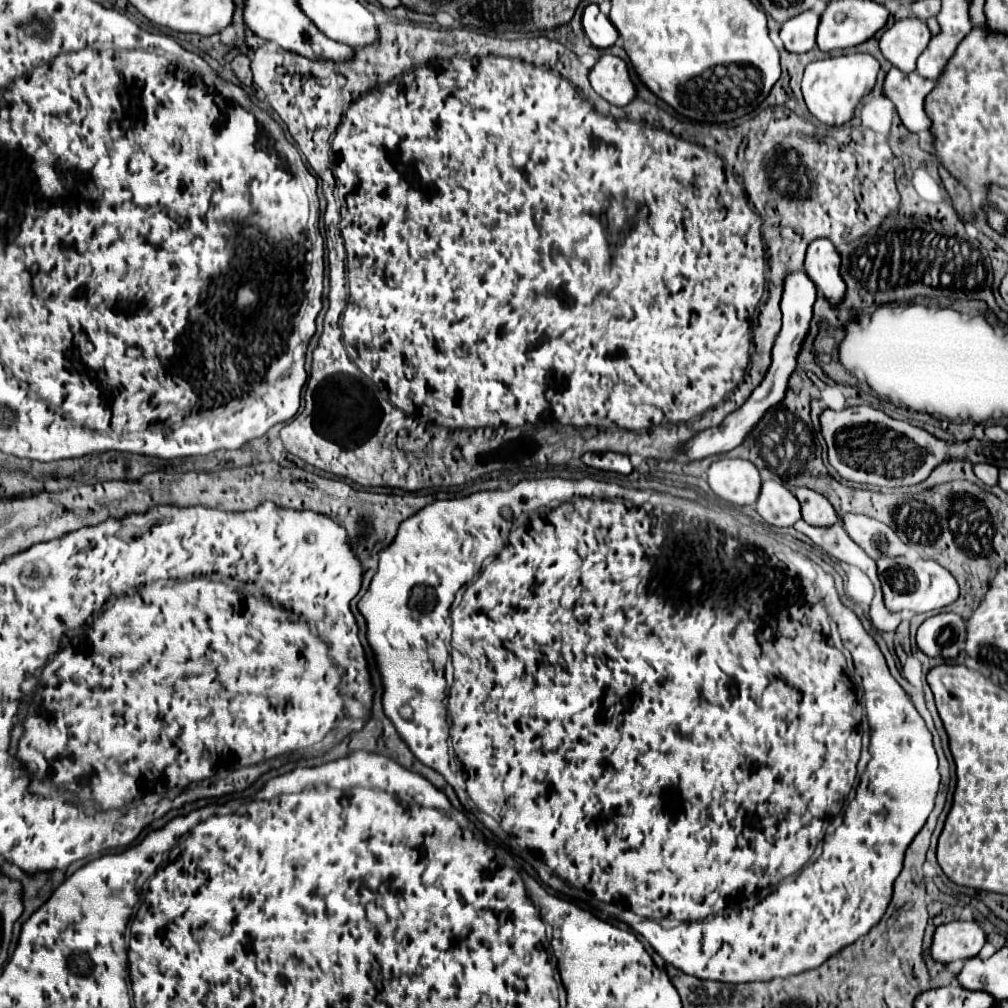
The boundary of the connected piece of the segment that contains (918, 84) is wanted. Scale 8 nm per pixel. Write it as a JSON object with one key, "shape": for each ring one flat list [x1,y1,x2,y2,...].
{"shape":[[892,68,884,78,882,92,892,100,902,124,910,132,924,132,932,126,932,120,924,110,924,100,934,90,934,86,934,80,922,80,922,76,916,72,902,74]]}

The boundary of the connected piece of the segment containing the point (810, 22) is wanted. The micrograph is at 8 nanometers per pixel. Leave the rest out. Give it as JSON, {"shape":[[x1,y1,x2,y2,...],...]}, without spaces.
{"shape":[[806,10,788,22,782,24,780,40,788,52,808,52,816,46,816,30,818,30,820,14]]}

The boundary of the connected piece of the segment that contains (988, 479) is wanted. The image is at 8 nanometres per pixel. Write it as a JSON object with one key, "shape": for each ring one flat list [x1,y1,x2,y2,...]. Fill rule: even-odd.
{"shape":[[974,464,974,474,988,486,998,484,999,468,994,468,992,464]]}

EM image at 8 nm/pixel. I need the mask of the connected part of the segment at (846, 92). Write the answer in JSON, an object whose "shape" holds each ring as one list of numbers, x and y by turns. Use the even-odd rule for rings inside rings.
{"shape":[[844,54,810,62,804,70,802,94,808,110,826,126,842,126,852,118,860,98,866,96,874,84,880,64,870,54]]}

